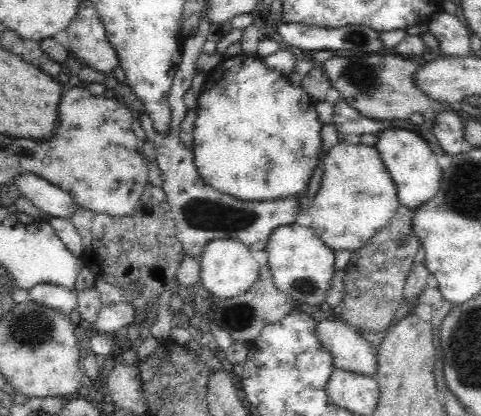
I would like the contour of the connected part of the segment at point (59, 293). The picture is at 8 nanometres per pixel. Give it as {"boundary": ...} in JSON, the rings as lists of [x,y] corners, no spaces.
{"boundary":[[[35,283],[29,290],[29,298],[63,314],[71,314],[78,306],[77,296],[67,288],[52,283]]]}

